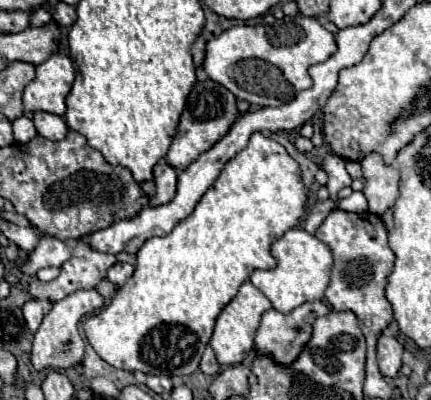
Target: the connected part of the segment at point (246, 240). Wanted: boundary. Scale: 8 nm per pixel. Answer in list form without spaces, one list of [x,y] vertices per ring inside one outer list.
[[[253,132],[247,148],[237,152],[221,168],[219,178],[201,196],[195,210],[181,220],[167,236],[149,238],[137,252],[133,276],[119,288],[111,304],[85,320],[83,330],[95,352],[115,368],[141,370],[159,376],[189,376],[197,370],[201,354],[209,344],[219,312],[233,300],[239,286],[255,268],[275,268],[271,244],[287,230],[295,228],[305,214],[307,188],[301,180],[299,164],[289,152],[259,132]]]

